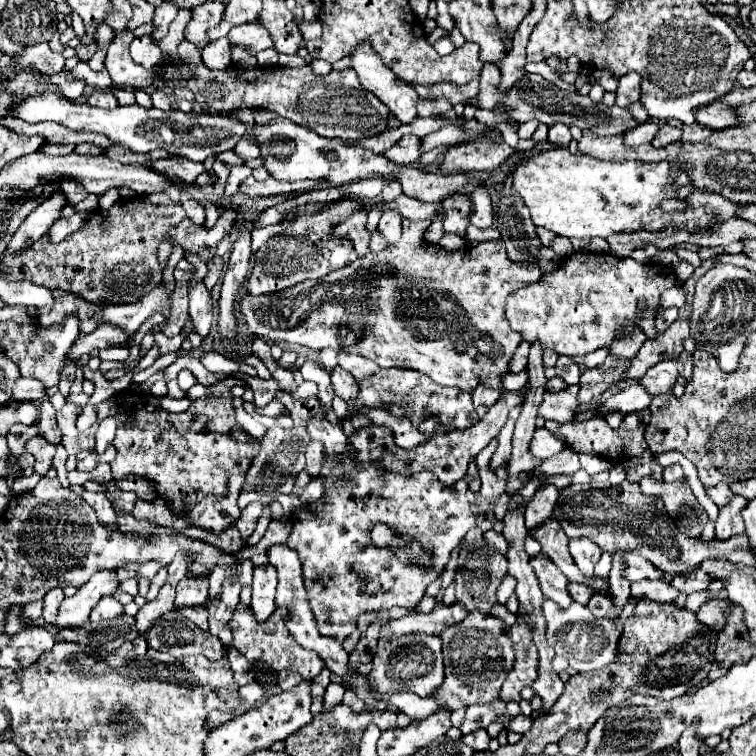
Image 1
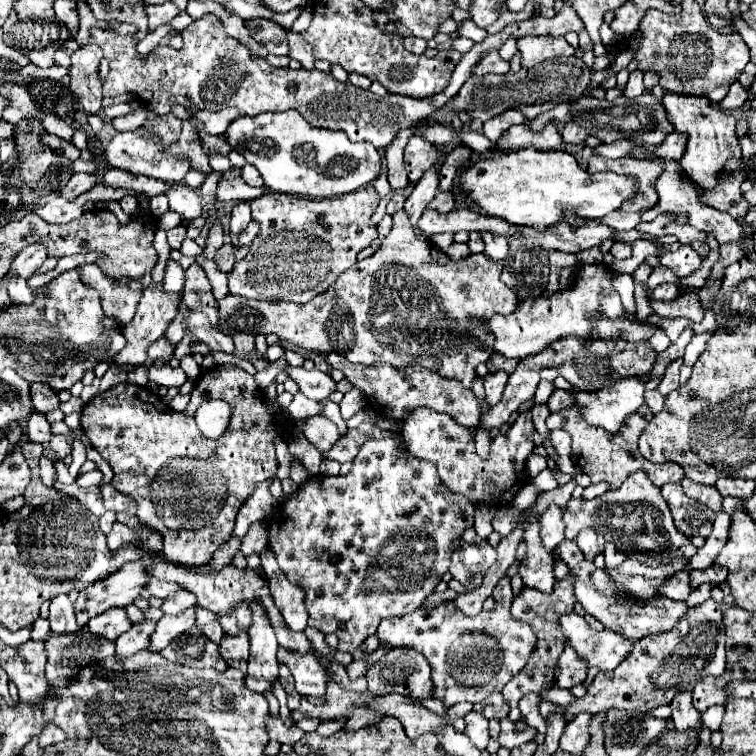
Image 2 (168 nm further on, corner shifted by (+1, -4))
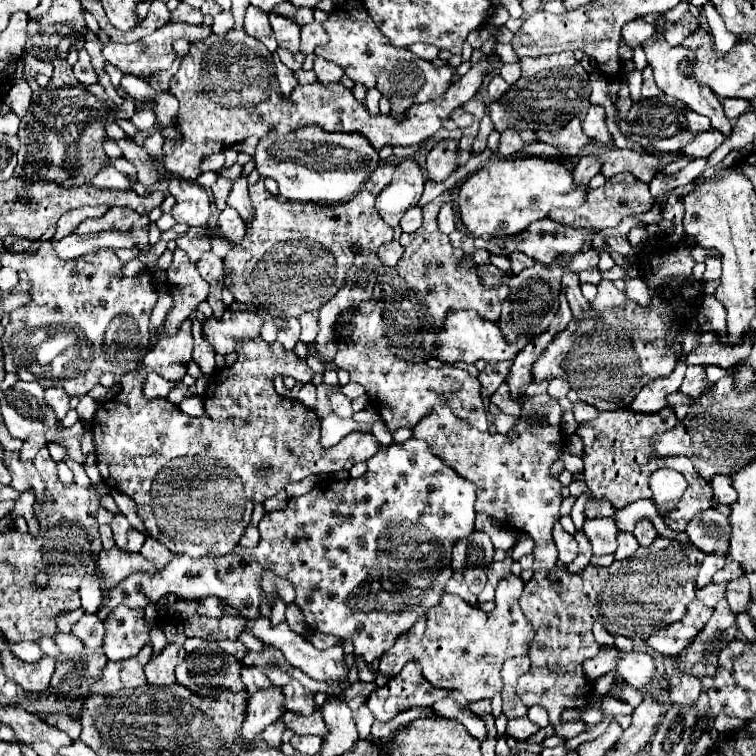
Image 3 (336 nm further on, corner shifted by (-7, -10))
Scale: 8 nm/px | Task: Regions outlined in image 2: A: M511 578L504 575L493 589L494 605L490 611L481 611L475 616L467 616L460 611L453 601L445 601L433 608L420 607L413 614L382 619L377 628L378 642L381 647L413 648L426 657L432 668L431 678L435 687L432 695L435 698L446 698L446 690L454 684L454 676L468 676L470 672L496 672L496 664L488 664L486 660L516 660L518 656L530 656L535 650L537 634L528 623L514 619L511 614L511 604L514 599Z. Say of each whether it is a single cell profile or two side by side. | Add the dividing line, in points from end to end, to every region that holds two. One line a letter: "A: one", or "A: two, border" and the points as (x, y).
A: one

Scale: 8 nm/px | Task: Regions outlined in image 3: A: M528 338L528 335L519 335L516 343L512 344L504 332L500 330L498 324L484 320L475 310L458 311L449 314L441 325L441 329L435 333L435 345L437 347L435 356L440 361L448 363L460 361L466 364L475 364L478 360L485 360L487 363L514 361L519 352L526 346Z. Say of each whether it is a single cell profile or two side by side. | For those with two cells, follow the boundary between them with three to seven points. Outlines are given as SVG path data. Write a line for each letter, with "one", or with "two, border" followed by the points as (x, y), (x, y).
A: one

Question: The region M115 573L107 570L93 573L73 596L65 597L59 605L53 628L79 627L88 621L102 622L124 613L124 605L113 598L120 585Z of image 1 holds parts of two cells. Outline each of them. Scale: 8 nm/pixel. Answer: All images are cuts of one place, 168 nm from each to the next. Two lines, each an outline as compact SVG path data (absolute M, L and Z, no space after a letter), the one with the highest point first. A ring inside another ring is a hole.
M102 570L93 573L91 579L80 586L73 596L67 598L59 605L57 617L53 628L79 627L89 621L91 609L94 609L97 601L106 595L113 595L118 590L120 582L115 571Z
M113 595L106 597L101 597L97 604L95 604L94 609L91 609L89 615L90 622L102 622L119 617L124 613L124 605L120 604Z

